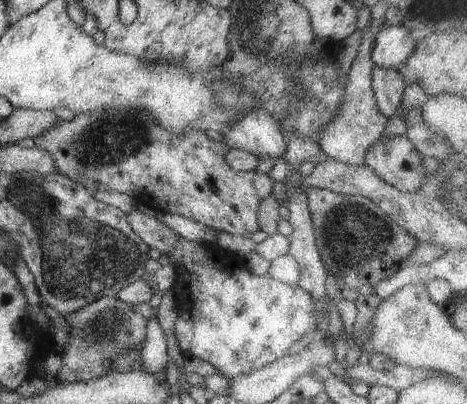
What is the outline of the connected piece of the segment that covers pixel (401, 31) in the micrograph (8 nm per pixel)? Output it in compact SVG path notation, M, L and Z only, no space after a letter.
M386 25L378 33L370 53L375 65L384 68L398 68L416 49L411 30L403 25Z

